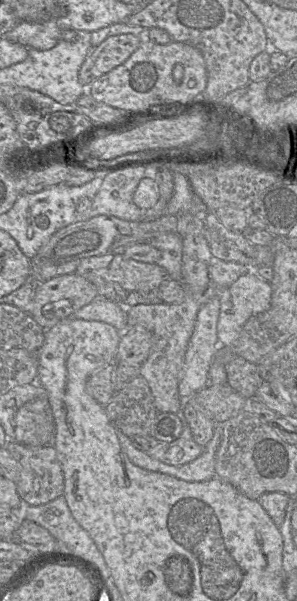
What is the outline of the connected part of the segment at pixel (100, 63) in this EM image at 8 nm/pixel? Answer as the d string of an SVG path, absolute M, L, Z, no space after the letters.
M134 34L108 37L92 48L78 73L79 82L89 86L95 79L124 63L141 45L142 38Z

